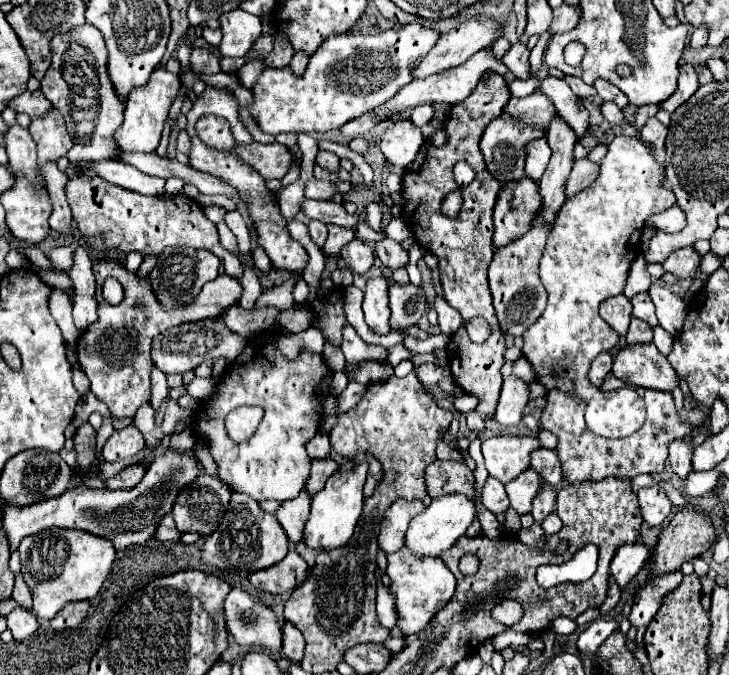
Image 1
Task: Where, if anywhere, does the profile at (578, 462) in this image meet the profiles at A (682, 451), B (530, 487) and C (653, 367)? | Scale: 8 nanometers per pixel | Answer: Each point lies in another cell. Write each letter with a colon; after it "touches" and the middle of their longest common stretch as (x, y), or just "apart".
A: touches (670, 443)
B: apart
C: touches (654, 389)

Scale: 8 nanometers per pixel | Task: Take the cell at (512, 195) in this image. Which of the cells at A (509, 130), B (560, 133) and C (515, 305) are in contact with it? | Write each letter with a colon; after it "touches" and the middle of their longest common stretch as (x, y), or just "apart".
A: touches (513, 179)
B: touches (540, 194)
C: touches (520, 235)

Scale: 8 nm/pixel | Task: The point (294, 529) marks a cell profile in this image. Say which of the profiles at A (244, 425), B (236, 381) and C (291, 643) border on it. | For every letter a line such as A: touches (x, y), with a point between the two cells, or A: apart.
A: apart
B: touches (293, 497)
C: apart

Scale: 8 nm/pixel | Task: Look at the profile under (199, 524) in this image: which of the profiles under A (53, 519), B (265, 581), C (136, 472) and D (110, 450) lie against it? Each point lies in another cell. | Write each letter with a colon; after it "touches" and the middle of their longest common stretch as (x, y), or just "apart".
A: touches (182, 489)
B: apart
C: apart
D: apart

